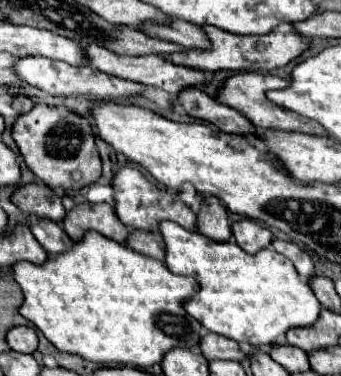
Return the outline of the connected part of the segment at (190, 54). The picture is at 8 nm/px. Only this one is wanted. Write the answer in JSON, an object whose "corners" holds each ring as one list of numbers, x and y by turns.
{"corners":[[202,25,202,31,210,41,208,49,184,49,166,55,166,59,176,65,184,65,188,69,198,69,198,71,218,71,218,69,270,71,290,63,308,47,308,43,300,35,294,35,294,31,272,31,266,35,234,35,210,25]]}

